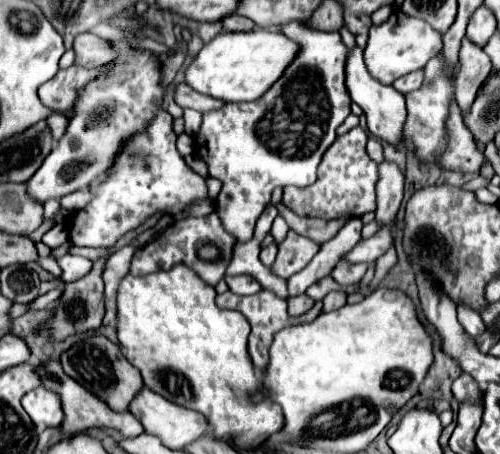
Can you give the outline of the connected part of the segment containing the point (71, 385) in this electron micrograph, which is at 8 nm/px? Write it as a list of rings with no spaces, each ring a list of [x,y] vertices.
[[[42,360],[36,366],[36,374],[40,376],[40,386],[44,386],[46,390],[52,390],[60,396],[62,400],[62,410],[64,410],[64,422],[62,422],[62,434],[64,436],[76,436],[88,428],[116,428],[122,432],[124,438],[136,438],[140,434],[144,434],[142,424],[130,414],[130,412],[112,412],[102,400],[96,400],[96,396],[92,396],[86,388],[82,388],[76,380],[72,380],[64,370],[62,364],[58,360]]]

